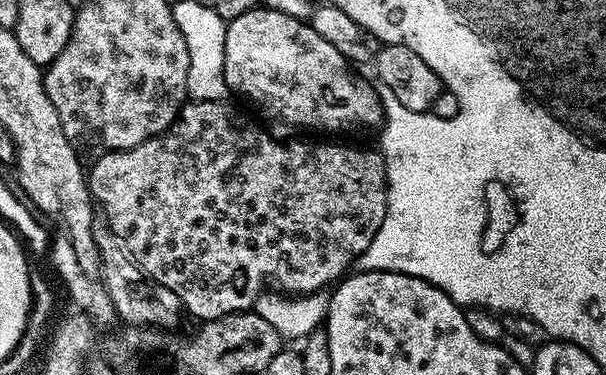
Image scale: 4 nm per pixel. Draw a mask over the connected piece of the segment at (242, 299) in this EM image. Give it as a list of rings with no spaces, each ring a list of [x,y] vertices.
[[[210,101],[185,102],[182,108],[182,117],[177,118],[176,122],[171,123],[161,135],[155,135],[152,139],[147,139],[145,143],[139,143],[125,151],[111,151],[110,153],[99,156],[99,158],[93,162],[96,164],[94,164],[93,167],[89,166],[86,171],[88,176],[88,191],[92,194],[99,214],[100,211],[104,214],[101,215],[103,222],[108,224],[108,228],[110,228],[112,234],[116,236],[121,247],[128,252],[128,256],[140,266],[141,271],[143,271],[148,278],[154,280],[158,285],[170,289],[170,293],[174,293],[178,297],[181,308],[183,308],[187,314],[189,311],[189,313],[196,318],[196,321],[221,319],[223,315],[235,315],[241,311],[255,308],[256,298],[267,288],[264,287],[267,283],[276,283],[275,290],[288,297],[312,295],[315,291],[331,288],[333,284],[345,276],[345,273],[349,270],[347,267],[349,266],[351,268],[353,264],[355,264],[357,257],[362,253],[366,253],[366,249],[370,247],[372,242],[379,236],[382,221],[388,216],[388,171],[384,167],[384,158],[379,150],[359,151],[356,147],[343,147],[340,143],[292,143],[287,147],[282,140],[271,139],[254,120],[247,119],[244,115],[239,115],[230,104],[231,102],[228,101],[221,101],[219,103],[211,103]]]

